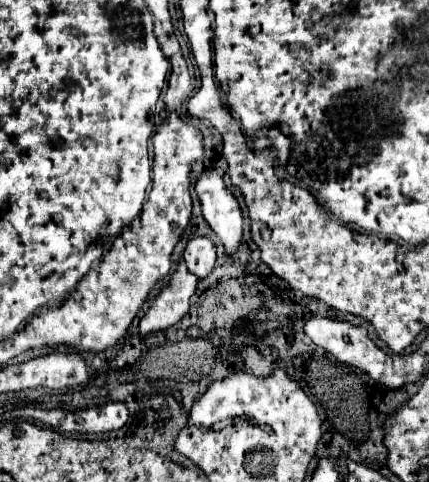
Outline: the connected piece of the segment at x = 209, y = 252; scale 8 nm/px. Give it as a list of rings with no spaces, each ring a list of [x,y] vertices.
[[[191,239],[185,249],[187,269],[197,277],[205,279],[215,267],[215,245],[209,239]]]

